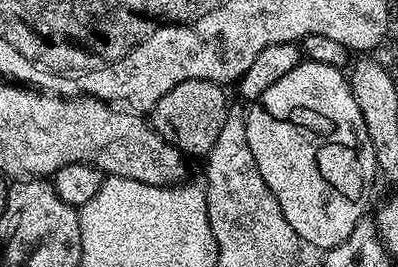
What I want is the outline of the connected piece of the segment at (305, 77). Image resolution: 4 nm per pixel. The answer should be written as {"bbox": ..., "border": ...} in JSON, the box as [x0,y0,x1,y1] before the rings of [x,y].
{"bbox":[246,60,376,251],"border":[[[303,60],[301,65],[292,67],[288,75],[283,75],[276,84],[264,91],[258,102],[249,106],[246,113],[246,130],[248,131],[248,147],[252,147],[252,155],[256,158],[256,167],[260,167],[260,175],[264,175],[264,183],[276,195],[276,203],[280,203],[280,211],[284,211],[284,219],[288,219],[288,227],[296,231],[299,242],[315,245],[319,251],[336,249],[337,245],[348,239],[352,229],[362,217],[367,216],[366,200],[370,197],[370,188],[376,178],[372,139],[368,139],[368,127],[364,127],[364,115],[360,115],[360,106],[356,103],[356,95],[352,95],[347,74],[336,66],[326,66],[324,63]]]}

